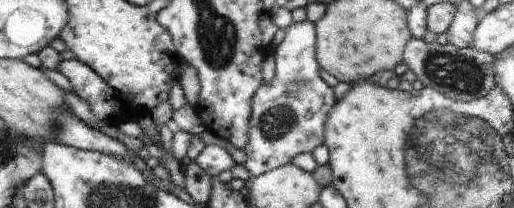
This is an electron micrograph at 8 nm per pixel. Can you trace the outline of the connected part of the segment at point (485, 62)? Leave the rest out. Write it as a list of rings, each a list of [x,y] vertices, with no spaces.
[[[411,38],[404,47],[403,63],[427,87],[441,92],[449,99],[458,102],[470,102],[483,97],[495,87],[493,64],[495,57],[490,53],[479,51],[473,47],[458,48],[453,44],[431,43]]]

